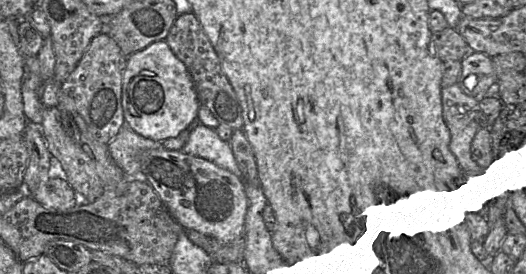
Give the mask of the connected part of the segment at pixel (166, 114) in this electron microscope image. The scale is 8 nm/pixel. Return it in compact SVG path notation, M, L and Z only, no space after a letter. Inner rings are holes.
M157 41L127 57L122 83L122 107L125 125L137 134L154 141L177 137L193 122L197 122L200 103L189 71L166 41Z

